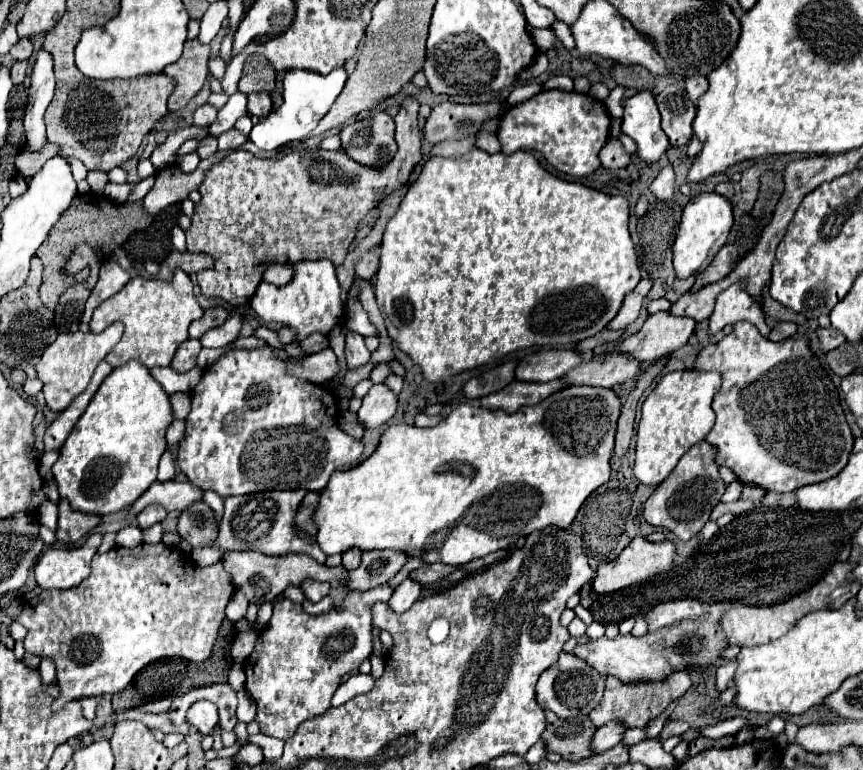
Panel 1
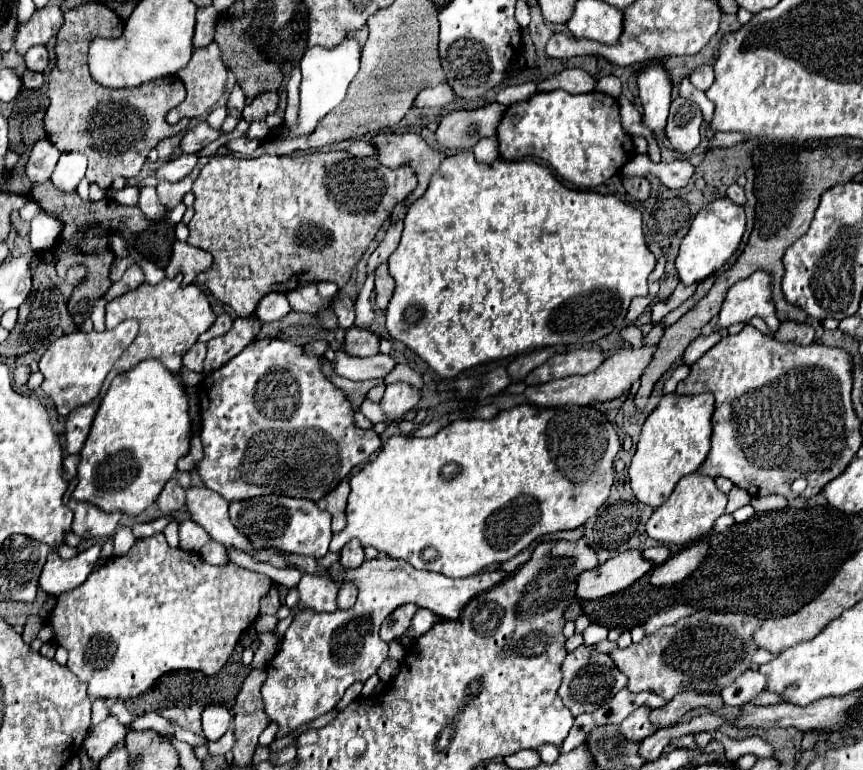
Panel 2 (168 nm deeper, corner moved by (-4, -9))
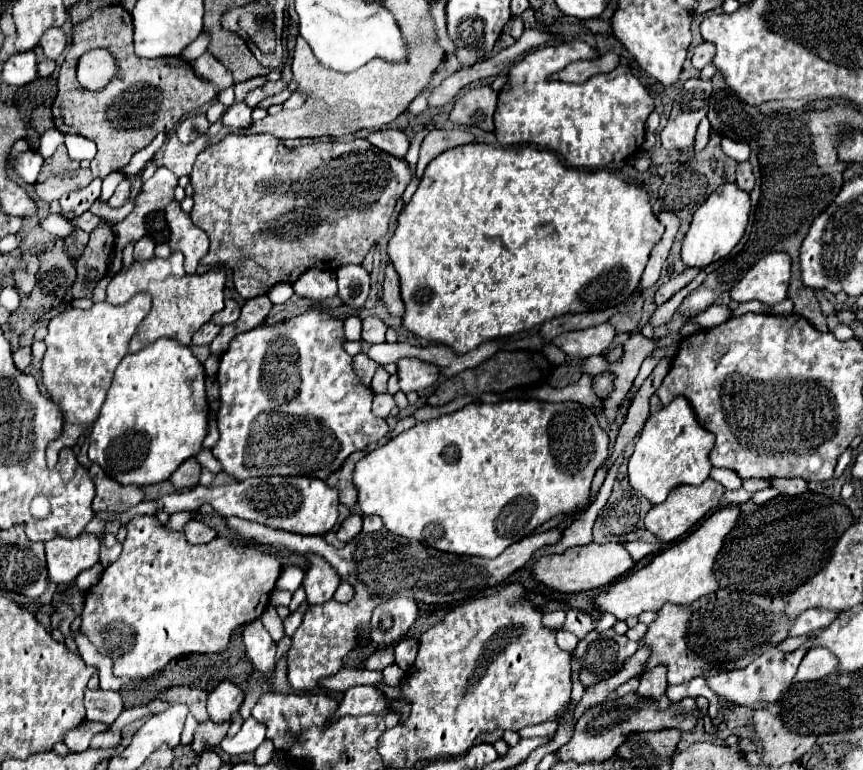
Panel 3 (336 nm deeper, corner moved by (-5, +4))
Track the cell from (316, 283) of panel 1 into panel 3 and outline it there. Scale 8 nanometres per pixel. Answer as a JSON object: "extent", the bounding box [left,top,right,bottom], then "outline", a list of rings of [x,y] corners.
{"extent":[269,284,291,304],"outline":[[[277,284],[273,290],[269,290],[269,300],[273,304],[285,304],[291,298],[291,286],[289,284]]]}

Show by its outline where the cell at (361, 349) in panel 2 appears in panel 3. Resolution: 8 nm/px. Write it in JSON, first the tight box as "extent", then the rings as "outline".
{"extent":[363,316,387,344],"outline":[[[367,316],[363,320],[363,342],[367,344],[379,344],[379,342],[385,342],[385,332],[387,332],[387,326],[381,318],[377,316]]]}

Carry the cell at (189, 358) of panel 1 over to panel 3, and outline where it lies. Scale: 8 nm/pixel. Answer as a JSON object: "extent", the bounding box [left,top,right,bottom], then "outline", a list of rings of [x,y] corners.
{"extent":[193,322,221,346],"outline":[[[213,322],[203,324],[203,326],[195,332],[195,336],[193,336],[193,344],[195,344],[195,346],[211,344],[213,338],[219,334],[219,330],[221,330],[221,326],[217,326],[217,324],[213,324]]]}

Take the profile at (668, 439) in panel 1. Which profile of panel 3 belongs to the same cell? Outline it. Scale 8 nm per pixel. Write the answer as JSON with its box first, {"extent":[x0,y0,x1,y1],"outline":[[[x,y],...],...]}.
{"extent":[629,396,715,504],"outline":[[[679,396],[671,404],[649,416],[629,458],[629,484],[651,504],[661,504],[673,488],[681,484],[699,486],[709,478],[709,452],[713,450],[713,446],[715,434],[711,434],[697,422],[689,402]]]}

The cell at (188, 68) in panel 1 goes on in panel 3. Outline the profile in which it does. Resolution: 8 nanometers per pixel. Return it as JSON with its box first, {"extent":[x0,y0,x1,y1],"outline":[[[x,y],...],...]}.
{"extent":[191,52,233,90],"outline":[[[205,52],[197,60],[193,60],[191,66],[195,68],[197,76],[201,76],[203,80],[213,82],[219,90],[223,90],[223,88],[233,84],[229,70],[225,70],[225,66],[221,66],[221,62],[217,62],[217,58],[213,58],[209,52]]]}

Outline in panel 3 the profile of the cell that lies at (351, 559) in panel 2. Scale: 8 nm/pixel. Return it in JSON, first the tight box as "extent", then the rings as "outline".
{"extent":[337,514,361,542],"outline":[[[351,514],[351,516],[339,526],[339,530],[337,530],[337,538],[339,538],[341,542],[349,542],[349,540],[355,538],[359,532],[361,532],[361,516]]]}

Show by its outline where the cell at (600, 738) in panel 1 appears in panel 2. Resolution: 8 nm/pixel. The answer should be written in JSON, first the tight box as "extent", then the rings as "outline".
{"extent":[620,707,656,741],"outline":[[[638,707],[632,715],[628,715],[622,723],[620,723],[620,731],[624,735],[624,739],[628,741],[642,741],[644,737],[652,735],[656,729],[650,725],[648,721],[648,713],[650,707]]]}

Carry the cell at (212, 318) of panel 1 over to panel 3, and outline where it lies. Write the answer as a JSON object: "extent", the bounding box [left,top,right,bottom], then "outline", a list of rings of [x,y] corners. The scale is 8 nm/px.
{"extent":[211,298,241,326],"outline":[[[229,298],[229,300],[225,300],[225,308],[221,312],[217,312],[211,320],[217,322],[219,326],[225,326],[225,324],[235,322],[239,318],[239,312],[241,312],[241,306],[237,304],[237,300]]]}

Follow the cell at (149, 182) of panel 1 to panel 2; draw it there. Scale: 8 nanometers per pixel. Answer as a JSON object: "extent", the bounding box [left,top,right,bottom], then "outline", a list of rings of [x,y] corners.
{"extent":[156,153,198,183],"outline":[[[182,153],[180,157],[170,159],[170,161],[166,161],[164,165],[160,165],[160,167],[156,169],[156,179],[158,179],[158,181],[176,183],[176,181],[184,179],[184,177],[194,169],[196,161],[198,161],[196,155],[186,155],[186,153]]]}

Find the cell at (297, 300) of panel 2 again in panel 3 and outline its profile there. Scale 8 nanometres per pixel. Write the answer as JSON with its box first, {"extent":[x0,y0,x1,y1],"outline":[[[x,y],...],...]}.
{"extent":[337,264,371,308],"outline":[[[345,264],[337,270],[337,282],[339,282],[339,298],[353,306],[361,308],[369,296],[371,290],[371,278],[369,272],[363,266]]]}

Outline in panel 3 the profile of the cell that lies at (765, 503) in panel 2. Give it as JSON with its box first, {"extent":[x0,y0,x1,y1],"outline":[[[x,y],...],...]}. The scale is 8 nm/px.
{"extent":[771,478,807,494],"outline":[[[777,478],[771,480],[771,484],[785,494],[803,494],[807,490],[807,482],[803,478]]]}

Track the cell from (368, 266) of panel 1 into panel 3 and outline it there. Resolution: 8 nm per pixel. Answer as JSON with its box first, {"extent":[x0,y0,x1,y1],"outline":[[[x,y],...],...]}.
{"extent":[383,264,405,316],"outline":[[[387,264],[385,268],[385,284],[383,284],[383,300],[393,316],[403,316],[405,306],[401,302],[401,288],[399,288],[399,274],[395,272],[393,264]]]}

